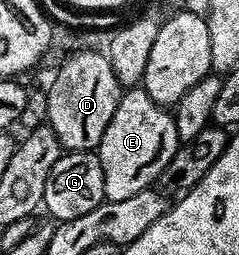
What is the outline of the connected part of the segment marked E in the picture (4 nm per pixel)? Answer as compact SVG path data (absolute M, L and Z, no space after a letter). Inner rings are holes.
M126 88L95 150L103 167L105 200L131 199L131 195L139 195L139 191L150 188L163 167L171 163L178 144L172 112L166 106L155 103L155 99L151 99L144 88Z

